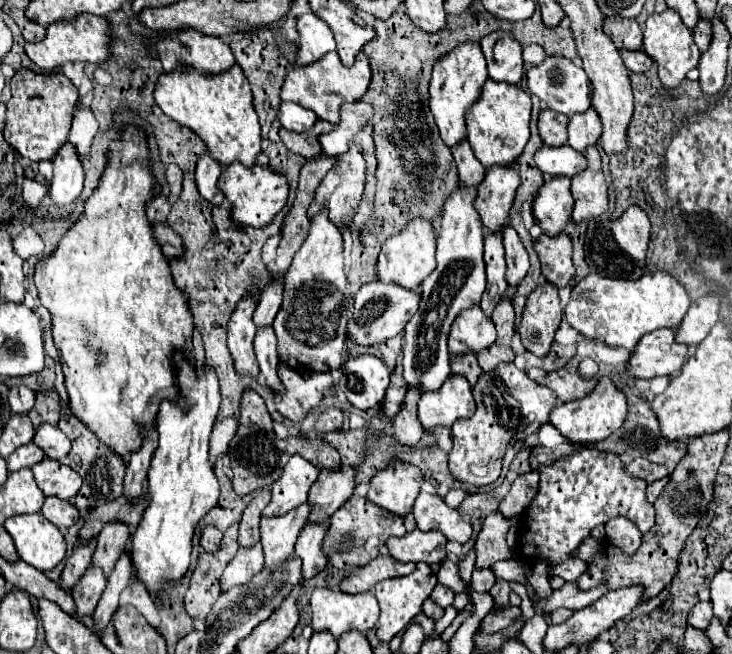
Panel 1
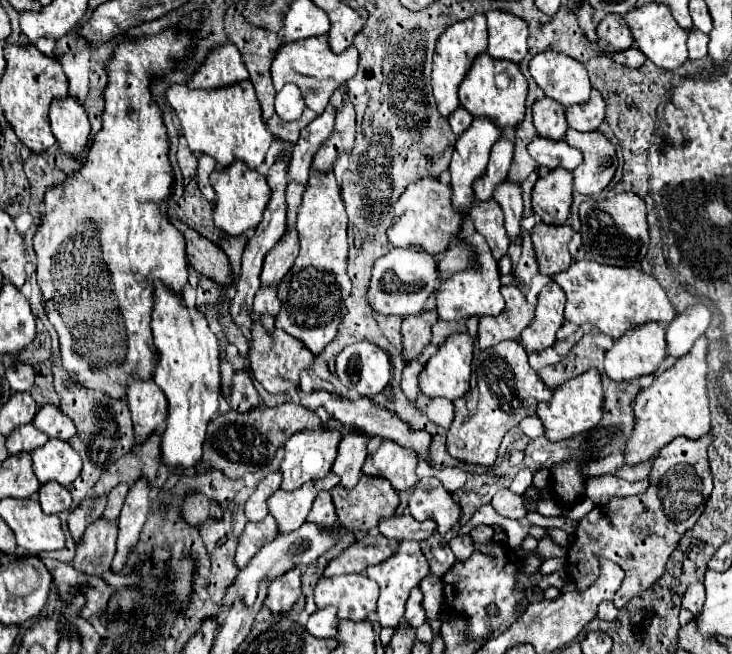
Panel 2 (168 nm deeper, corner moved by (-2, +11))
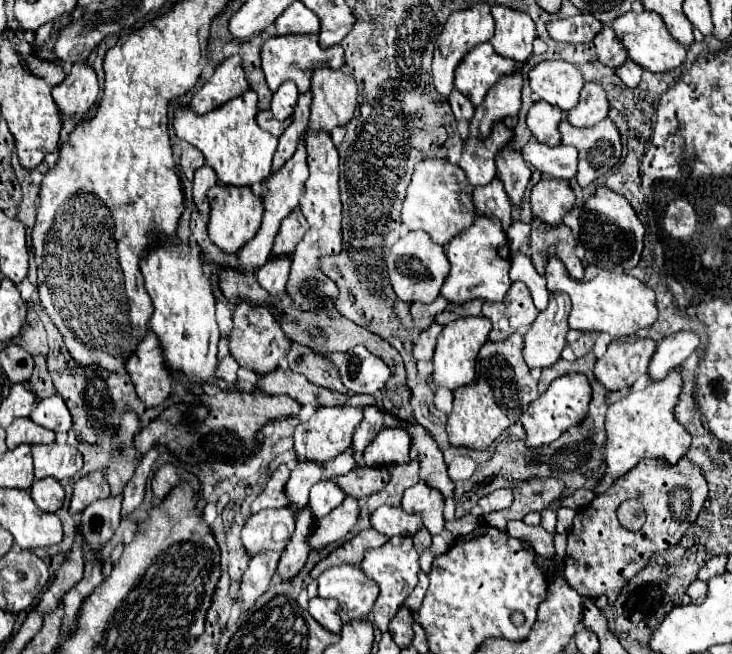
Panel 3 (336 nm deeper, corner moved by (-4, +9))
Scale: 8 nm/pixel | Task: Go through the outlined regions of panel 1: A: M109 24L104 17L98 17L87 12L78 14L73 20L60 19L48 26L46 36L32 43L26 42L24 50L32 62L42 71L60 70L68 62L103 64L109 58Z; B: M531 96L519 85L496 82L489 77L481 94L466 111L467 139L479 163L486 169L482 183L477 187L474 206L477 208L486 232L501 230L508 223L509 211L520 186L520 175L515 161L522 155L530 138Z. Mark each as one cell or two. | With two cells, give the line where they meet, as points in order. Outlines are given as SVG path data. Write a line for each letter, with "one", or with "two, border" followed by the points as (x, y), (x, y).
A: one
B: two, border (513, 165), (499, 164), (486, 169)

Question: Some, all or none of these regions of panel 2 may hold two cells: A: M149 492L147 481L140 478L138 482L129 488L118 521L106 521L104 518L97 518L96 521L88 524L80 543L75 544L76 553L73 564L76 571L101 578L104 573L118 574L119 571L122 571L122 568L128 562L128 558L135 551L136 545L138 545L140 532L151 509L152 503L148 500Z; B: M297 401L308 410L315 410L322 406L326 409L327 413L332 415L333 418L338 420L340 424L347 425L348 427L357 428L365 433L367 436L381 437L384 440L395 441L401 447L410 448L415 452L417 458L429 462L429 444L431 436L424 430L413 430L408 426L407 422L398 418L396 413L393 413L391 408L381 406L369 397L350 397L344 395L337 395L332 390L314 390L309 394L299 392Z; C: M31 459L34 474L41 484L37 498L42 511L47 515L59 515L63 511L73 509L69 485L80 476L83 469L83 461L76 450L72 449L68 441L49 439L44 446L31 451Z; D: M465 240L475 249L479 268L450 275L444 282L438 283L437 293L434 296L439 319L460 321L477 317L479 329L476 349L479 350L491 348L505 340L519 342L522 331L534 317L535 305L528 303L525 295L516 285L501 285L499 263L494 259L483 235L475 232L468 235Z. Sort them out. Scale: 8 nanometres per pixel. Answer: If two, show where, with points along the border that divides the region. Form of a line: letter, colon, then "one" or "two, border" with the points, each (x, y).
A: two, border (117, 521), (116, 548), (109, 564), (109, 571)
B: one
C: two, border (41, 484), (48, 480), (55, 480), (68, 488)
D: two, border (501, 285), (499, 293), (504, 301), (504, 308), (496, 315), (484, 316), (478, 319)

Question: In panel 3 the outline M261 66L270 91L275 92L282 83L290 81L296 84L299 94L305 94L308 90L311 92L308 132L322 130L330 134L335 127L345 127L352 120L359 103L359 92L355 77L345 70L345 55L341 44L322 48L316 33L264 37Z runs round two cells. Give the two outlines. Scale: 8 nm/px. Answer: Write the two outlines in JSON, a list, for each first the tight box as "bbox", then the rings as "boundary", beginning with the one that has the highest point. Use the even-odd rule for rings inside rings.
[{"bbox":[261,33,345,94],"boundary":[[[316,33],[264,37],[261,46],[261,66],[270,91],[275,92],[282,83],[290,81],[296,84],[299,94],[305,94],[310,90],[314,69],[328,66],[331,70],[339,70],[345,66],[344,49],[341,44],[320,47]]]},{"bbox":[308,66,359,134],"boundary":[[[342,66],[339,70],[330,67],[317,67],[313,70],[311,87],[312,94],[311,117],[308,132],[323,131],[330,134],[335,127],[345,127],[354,115],[354,110],[359,103],[359,92],[355,77]]]}]

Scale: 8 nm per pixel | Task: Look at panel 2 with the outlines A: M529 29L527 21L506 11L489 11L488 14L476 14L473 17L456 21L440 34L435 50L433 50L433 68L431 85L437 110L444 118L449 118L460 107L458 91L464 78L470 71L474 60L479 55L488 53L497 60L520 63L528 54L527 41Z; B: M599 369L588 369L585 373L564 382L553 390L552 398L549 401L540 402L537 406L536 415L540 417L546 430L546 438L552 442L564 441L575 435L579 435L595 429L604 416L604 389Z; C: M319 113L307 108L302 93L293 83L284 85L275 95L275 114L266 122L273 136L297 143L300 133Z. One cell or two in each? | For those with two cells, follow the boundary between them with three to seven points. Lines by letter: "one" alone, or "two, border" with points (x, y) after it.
A: two, border (485, 15), (486, 32), (488, 35), (487, 51)
B: one
C: two, border (306, 108), (300, 117), (289, 121), (283, 120), (275, 114)

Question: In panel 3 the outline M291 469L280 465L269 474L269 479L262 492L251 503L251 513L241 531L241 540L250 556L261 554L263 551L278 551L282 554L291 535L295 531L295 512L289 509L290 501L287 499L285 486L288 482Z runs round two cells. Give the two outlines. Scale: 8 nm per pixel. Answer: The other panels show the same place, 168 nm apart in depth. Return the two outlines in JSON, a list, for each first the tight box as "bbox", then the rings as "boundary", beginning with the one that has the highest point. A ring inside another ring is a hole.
[{"bbox":[251,465,291,513],"boundary":[[[280,465],[269,474],[269,479],[263,487],[262,492],[254,502],[251,503],[251,513],[258,513],[266,508],[285,508],[290,506],[290,501],[287,499],[285,486],[288,482],[291,469],[286,465]]]},{"bbox":[241,507,295,556],"boundary":[[[289,507],[266,508],[252,514],[241,531],[241,540],[250,556],[263,551],[282,554],[295,531],[295,512]]]}]

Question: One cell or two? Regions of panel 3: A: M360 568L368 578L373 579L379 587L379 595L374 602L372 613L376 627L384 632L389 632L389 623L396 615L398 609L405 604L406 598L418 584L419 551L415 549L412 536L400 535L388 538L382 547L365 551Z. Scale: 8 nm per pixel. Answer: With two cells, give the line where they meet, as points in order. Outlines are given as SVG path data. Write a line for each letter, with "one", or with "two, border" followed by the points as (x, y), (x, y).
A: one

